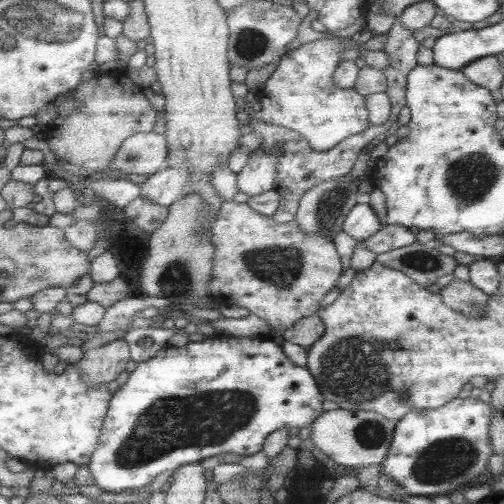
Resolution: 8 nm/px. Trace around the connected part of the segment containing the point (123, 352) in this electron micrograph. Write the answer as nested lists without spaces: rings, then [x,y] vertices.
[[[116,339],[103,346],[86,351],[77,362],[81,377],[89,384],[114,384],[130,360],[128,343]]]

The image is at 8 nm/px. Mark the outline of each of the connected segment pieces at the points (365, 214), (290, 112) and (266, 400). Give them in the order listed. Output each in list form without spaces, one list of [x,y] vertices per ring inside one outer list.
[[[367,202],[351,208],[343,220],[343,231],[359,242],[364,242],[379,230],[381,230],[381,220]]]
[[[326,32],[325,37],[320,40],[307,42],[294,50],[289,50],[277,62],[278,66],[276,66],[276,70],[266,81],[264,90],[259,92],[264,94],[266,98],[274,100],[274,102],[260,102],[262,108],[258,113],[258,118],[265,124],[272,124],[273,128],[282,127],[296,132],[316,152],[328,151],[350,136],[360,135],[362,131],[369,127],[365,97],[358,94],[353,88],[338,88],[333,83],[333,74],[340,62],[340,50],[347,48],[345,45],[340,44],[338,40],[343,36],[343,33]]]
[[[214,335],[181,347],[167,345],[150,360],[136,363],[127,382],[114,387],[98,446],[87,464],[90,476],[98,488],[119,493],[144,487],[161,472],[217,454],[256,454],[262,451],[266,437],[279,428],[309,426],[324,412],[324,401],[312,373],[295,365],[281,345],[267,337]]]

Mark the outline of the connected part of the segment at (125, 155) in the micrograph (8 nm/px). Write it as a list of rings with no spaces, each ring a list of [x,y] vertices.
[[[138,132],[122,142],[112,162],[108,164],[108,171],[150,177],[165,168],[167,156],[168,148],[163,134]]]

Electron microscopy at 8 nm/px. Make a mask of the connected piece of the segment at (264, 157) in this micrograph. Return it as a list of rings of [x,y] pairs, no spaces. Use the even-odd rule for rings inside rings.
[[[257,150],[246,166],[236,174],[237,189],[249,197],[258,196],[275,188],[278,154]]]

